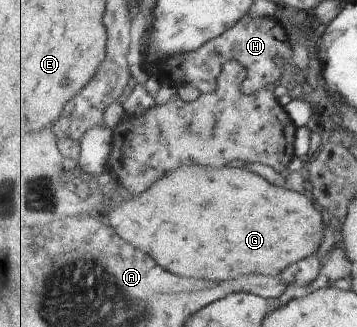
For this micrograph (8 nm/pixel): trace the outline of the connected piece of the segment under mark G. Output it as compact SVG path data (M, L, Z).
M180 166L154 182L146 192L108 206L106 217L115 231L138 250L154 256L158 264L180 276L194 276L204 280L230 280L238 274L262 272L280 274L290 264L316 254L324 238L328 216L311 193L300 193L270 184L266 178L234 166Z

